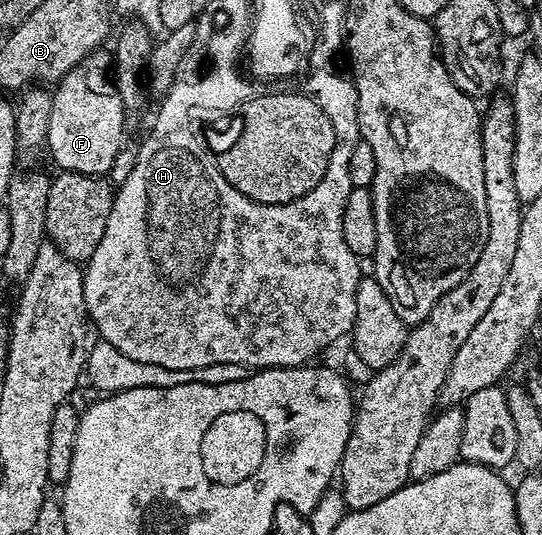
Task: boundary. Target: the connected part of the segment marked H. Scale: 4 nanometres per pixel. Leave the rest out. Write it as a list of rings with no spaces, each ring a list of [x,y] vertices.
[[[351,88],[347,91],[347,108],[335,108],[335,104],[327,104],[329,106],[329,112],[343,112],[343,114],[329,114],[331,124],[334,125],[335,130],[335,144],[334,150],[331,151],[330,161],[327,162],[326,173],[323,174],[322,180],[314,189],[311,189],[309,193],[303,194],[302,197],[295,198],[294,201],[289,201],[286,204],[281,205],[265,205],[260,204],[257,201],[253,201],[249,197],[245,197],[243,193],[240,193],[235,186],[231,186],[227,178],[220,173],[219,166],[217,165],[217,157],[209,160],[213,152],[208,156],[201,156],[201,148],[197,148],[197,144],[193,144],[193,140],[189,140],[189,144],[173,144],[173,148],[169,148],[169,152],[177,152],[177,156],[165,156],[165,148],[161,148],[161,136],[165,136],[165,132],[169,132],[169,136],[173,136],[173,140],[181,140],[181,132],[193,132],[193,129],[197,125],[191,125],[190,128],[177,128],[177,124],[169,124],[169,128],[165,128],[165,124],[151,124],[148,129],[149,137],[142,142],[141,148],[136,149],[137,161],[135,162],[135,170],[131,170],[130,176],[127,177],[127,182],[123,182],[116,189],[113,197],[113,209],[111,210],[110,218],[107,220],[106,230],[103,233],[103,238],[99,241],[99,246],[96,246],[95,252],[91,254],[89,260],[83,268],[83,298],[85,299],[85,310],[88,319],[97,327],[97,336],[102,340],[111,342],[111,346],[115,346],[115,350],[119,350],[119,354],[127,354],[127,358],[135,358],[135,362],[151,362],[157,366],[167,366],[167,370],[183,370],[184,372],[190,372],[196,368],[202,368],[203,366],[215,366],[216,364],[238,364],[242,370],[260,370],[262,368],[300,368],[308,365],[317,355],[320,354],[324,348],[332,346],[336,340],[341,340],[350,335],[353,330],[353,323],[355,322],[355,294],[357,293],[357,287],[359,282],[363,278],[363,272],[361,272],[362,261],[351,250],[351,246],[347,246],[346,239],[343,238],[343,206],[347,202],[347,198],[353,192],[351,186],[351,154],[355,151],[357,141],[361,139],[361,131],[359,130],[359,122],[357,121],[357,98],[354,89]]]

